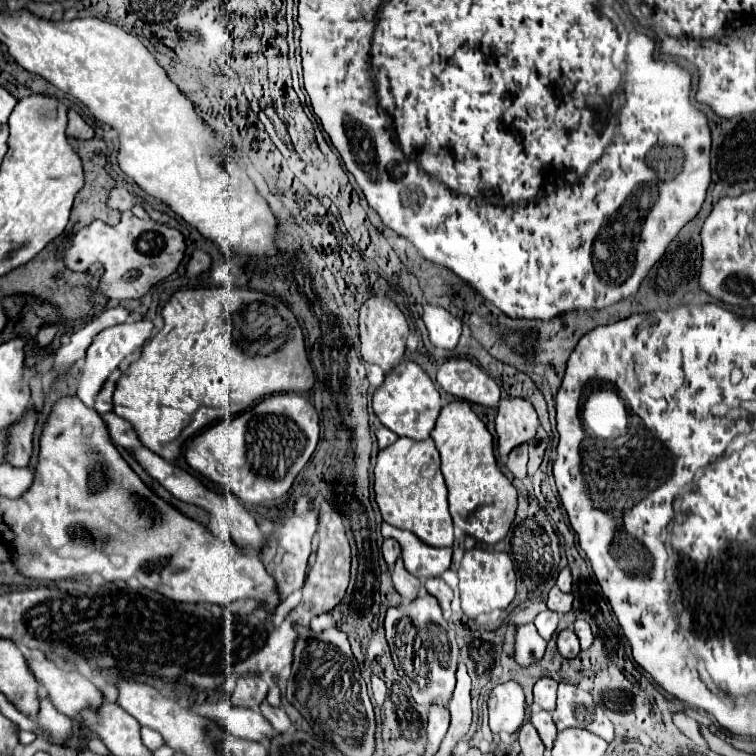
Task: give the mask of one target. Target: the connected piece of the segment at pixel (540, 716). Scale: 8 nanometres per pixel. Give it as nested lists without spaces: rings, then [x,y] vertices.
[[[534,709],[534,711],[530,713],[530,723],[536,727],[540,739],[542,739],[544,745],[546,745],[546,751],[550,751],[550,749],[552,749],[552,743],[556,741],[556,735],[558,735],[556,725],[554,725],[554,721],[552,721],[552,715],[550,715],[548,711]]]

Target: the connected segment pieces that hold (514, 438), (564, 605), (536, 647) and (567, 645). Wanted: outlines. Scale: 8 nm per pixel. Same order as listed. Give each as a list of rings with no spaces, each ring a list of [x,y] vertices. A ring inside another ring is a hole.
[[[504,399],[498,407],[498,453],[504,459],[514,447],[528,443],[538,429],[538,415],[526,399]]]
[[[552,587],[552,591],[548,593],[548,599],[546,599],[546,605],[548,605],[550,611],[556,611],[556,613],[564,615],[572,609],[572,595],[570,593],[560,593],[560,589]]]
[[[526,623],[518,627],[516,643],[514,643],[514,659],[520,667],[530,667],[542,659],[546,649],[546,641],[538,635],[534,623]]]
[[[572,627],[558,633],[558,651],[566,659],[572,659],[580,653],[580,643],[578,643],[578,637],[576,637]]]

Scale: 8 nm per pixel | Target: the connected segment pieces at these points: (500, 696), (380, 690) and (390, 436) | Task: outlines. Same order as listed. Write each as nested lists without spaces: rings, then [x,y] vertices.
[[[516,681],[494,687],[488,699],[492,733],[516,733],[524,723],[524,707],[524,691]]]
[[[376,675],[371,677],[371,690],[373,698],[378,705],[382,705],[388,697],[388,688],[385,682]]]
[[[380,425],[380,427],[376,429],[376,439],[378,439],[378,447],[380,447],[380,449],[384,449],[384,447],[392,445],[392,443],[398,439],[398,435],[396,435],[396,433],[392,433],[390,429],[386,429],[384,425]]]

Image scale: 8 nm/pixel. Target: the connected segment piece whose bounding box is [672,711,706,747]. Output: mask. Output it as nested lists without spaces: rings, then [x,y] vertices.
[[[674,711],[674,713],[672,713],[672,721],[674,721],[674,725],[676,725],[686,737],[690,737],[696,745],[706,747],[706,741],[700,737],[700,731],[698,731],[698,723],[696,723],[696,719],[688,717],[684,711]]]

